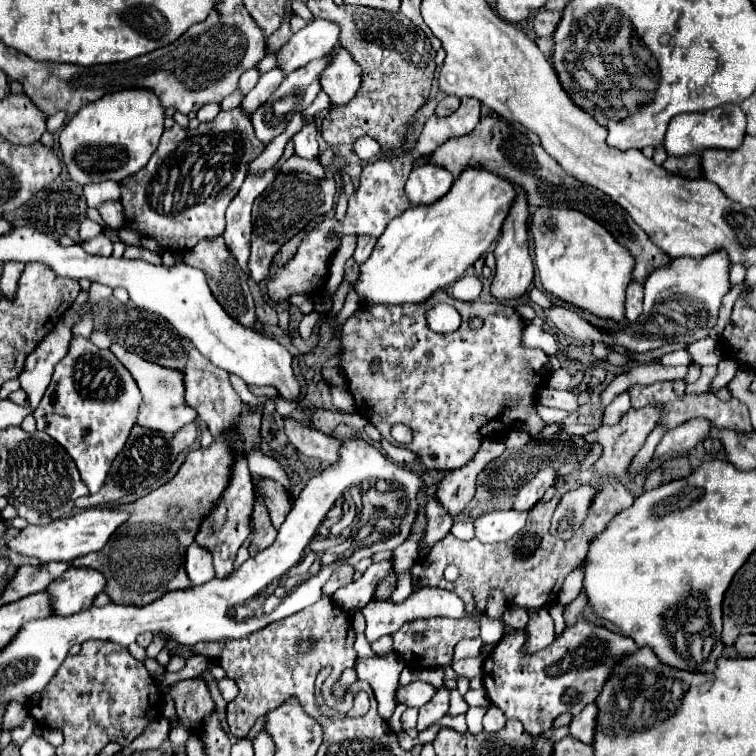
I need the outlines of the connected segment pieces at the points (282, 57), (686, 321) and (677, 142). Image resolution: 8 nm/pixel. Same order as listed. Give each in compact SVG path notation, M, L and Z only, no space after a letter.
M314 18L312 24L296 32L278 50L278 66L284 70L284 74L290 74L312 60L328 56L338 46L338 34L338 24L334 24L332 20Z
M724 252L708 254L704 260L674 260L666 268L658 268L648 276L644 284L644 312L636 322L622 326L622 330L602 330L588 320L584 320L576 310L556 306L548 312L548 318L556 324L556 328L578 340L578 342L604 342L618 344L630 352L648 352L654 348L662 348L664 344L692 344L700 338L706 338L718 318L718 308L722 304L724 294L730 290L728 282L728 256Z
M726 104L718 106L708 112L690 112L690 114L678 114L672 118L664 148L670 156L684 156L702 152L706 148L722 148L722 150L736 150L746 136L746 116L738 104Z

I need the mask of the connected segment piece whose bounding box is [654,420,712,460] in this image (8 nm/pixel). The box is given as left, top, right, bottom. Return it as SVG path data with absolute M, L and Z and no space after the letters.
M690 420L688 424L682 424L680 428L668 430L654 452L654 460L666 454L690 452L698 442L704 442L708 438L710 428L712 426L706 424L706 420Z

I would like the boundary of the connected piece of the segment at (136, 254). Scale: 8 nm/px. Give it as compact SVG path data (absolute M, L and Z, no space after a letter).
M128 246L125 249L124 257L128 259L141 259L151 263L151 255L156 255L149 250L141 250L134 246Z

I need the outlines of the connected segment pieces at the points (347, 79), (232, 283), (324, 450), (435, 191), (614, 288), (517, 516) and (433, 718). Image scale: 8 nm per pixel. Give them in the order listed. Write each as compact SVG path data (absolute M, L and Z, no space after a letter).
M342 46L336 48L330 56L332 58L320 76L322 90L330 96L330 100L332 100L330 106L348 104L360 88L362 70L356 64L356 60L352 58L352 54Z
M212 236L212 238L204 238L200 240L192 250L188 250L184 254L184 262L190 264L190 266L196 266L200 268L206 278L208 278L208 286L214 294L214 298L222 304L222 308L236 320L240 320L240 324L244 326L250 326L254 324L254 302L252 302L252 294L250 294L250 288L248 288L248 276L246 272L238 266L236 258L232 256L232 252L228 250L226 242L224 242L224 236Z
M284 420L284 424L286 424L286 436L302 454L326 460L328 464L338 462L338 456L340 456L338 452L342 446L340 440L320 434L318 430L312 430L308 426L302 426L296 420Z
M420 164L410 172L406 194L412 204L432 204L442 198L454 182L454 176L436 164Z
M542 206L530 216L530 234L546 292L602 318L624 318L624 288L632 282L632 254L620 248L604 226L576 210Z
M502 510L502 512L488 512L482 514L474 526L476 526L476 538L484 544L492 542L506 542L516 532L520 532L526 526L526 520L530 516L530 510L518 512L518 510Z
M440 688L440 690L436 690L436 694L432 696L432 700L420 708L418 726L416 726L418 732L422 732L422 730L428 728L430 724L438 722L438 720L448 712L448 698L450 698L448 688Z

